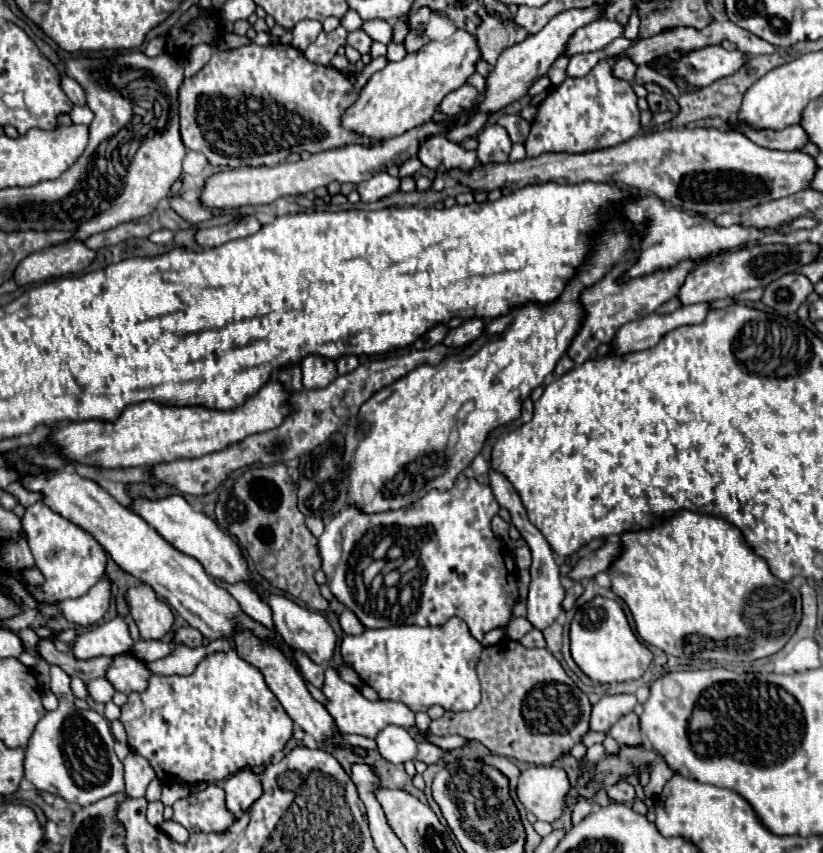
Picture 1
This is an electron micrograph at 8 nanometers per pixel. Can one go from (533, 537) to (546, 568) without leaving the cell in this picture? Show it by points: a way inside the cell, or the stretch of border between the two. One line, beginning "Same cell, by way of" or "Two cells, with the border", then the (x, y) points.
Same cell, by way of (544, 553)

